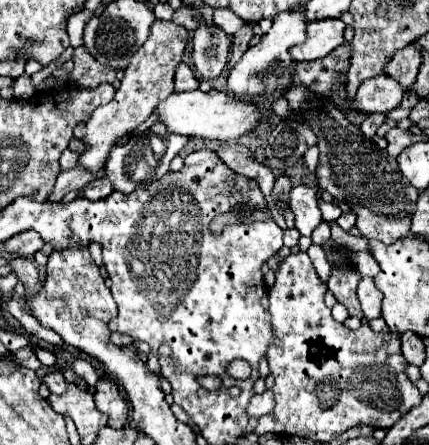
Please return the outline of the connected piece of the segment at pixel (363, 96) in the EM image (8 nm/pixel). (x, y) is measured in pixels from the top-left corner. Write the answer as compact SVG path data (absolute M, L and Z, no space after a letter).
M376 75L360 83L356 97L350 103L352 111L370 115L370 113L388 113L400 105L404 89L392 81L392 77Z

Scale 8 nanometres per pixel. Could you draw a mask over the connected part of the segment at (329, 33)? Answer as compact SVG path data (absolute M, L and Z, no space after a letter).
M324 19L308 25L308 41L294 45L290 55L294 61L314 61L326 57L332 49L344 43L346 23L340 19Z

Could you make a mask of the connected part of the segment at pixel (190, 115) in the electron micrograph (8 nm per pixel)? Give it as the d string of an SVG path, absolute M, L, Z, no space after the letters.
M200 89L190 93L172 93L156 107L158 121L168 127L168 131L178 135L192 135L200 139L216 139L216 141L234 141L254 129L254 125L264 117L262 109L254 107L252 101L236 99L230 93L210 89L202 93Z

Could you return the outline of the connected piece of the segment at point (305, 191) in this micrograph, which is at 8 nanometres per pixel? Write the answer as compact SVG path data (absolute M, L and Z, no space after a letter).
M298 185L290 191L290 203L292 211L296 213L296 229L300 231L300 235L310 237L316 225L322 223L322 213L318 209L316 193L306 185Z

